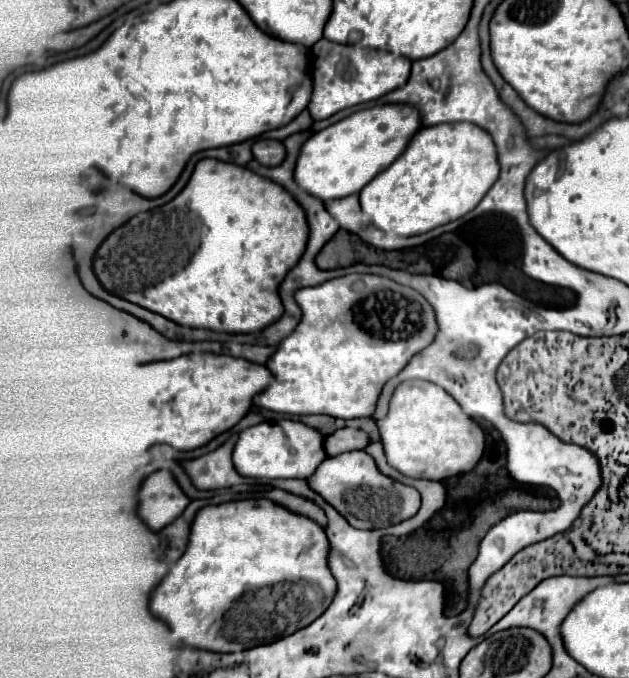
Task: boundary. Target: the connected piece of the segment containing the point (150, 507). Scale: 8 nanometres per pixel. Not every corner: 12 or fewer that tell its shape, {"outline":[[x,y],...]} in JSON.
{"outline":[[169,470],[153,472],[139,492],[151,530],[171,524],[191,500]]}

